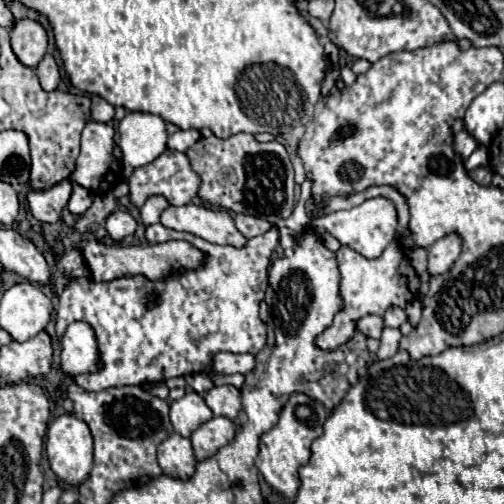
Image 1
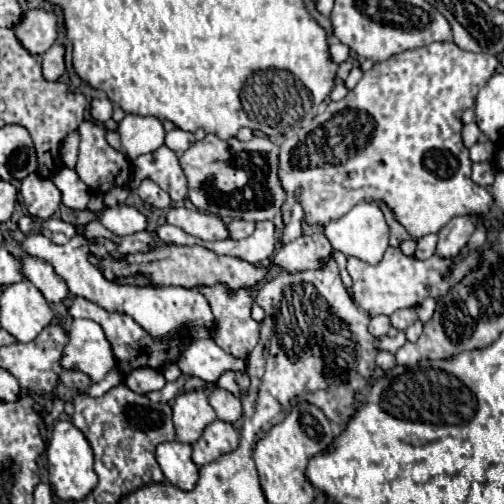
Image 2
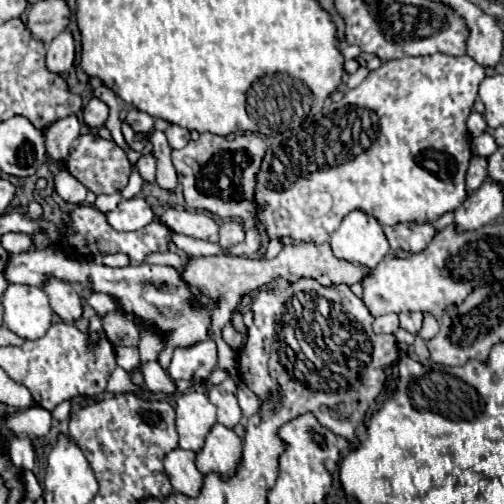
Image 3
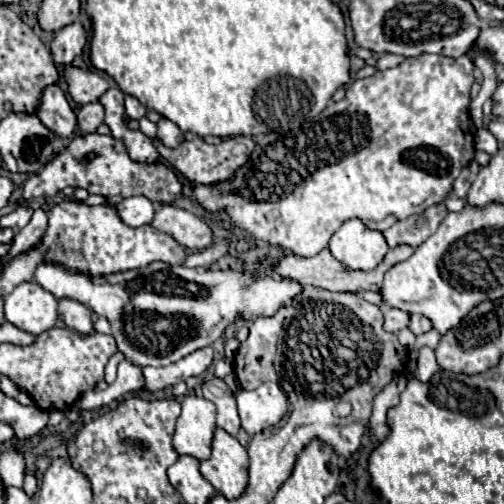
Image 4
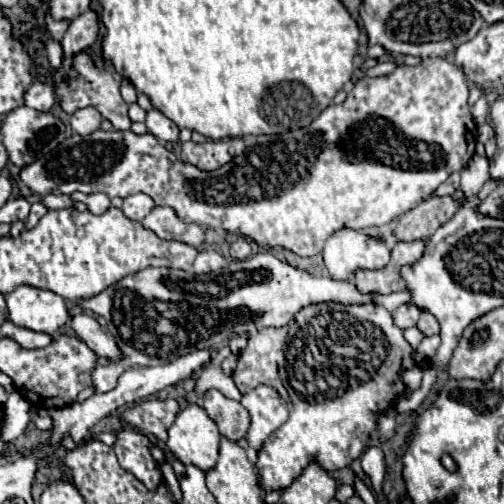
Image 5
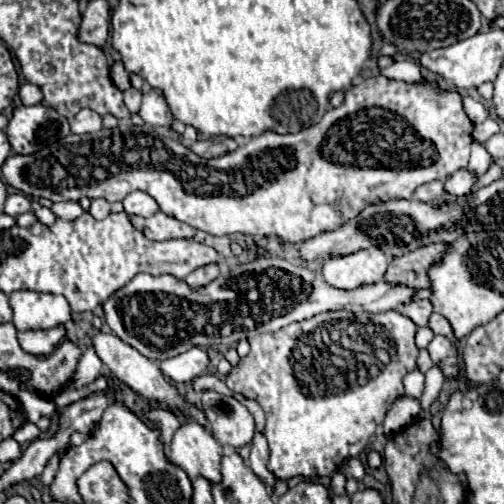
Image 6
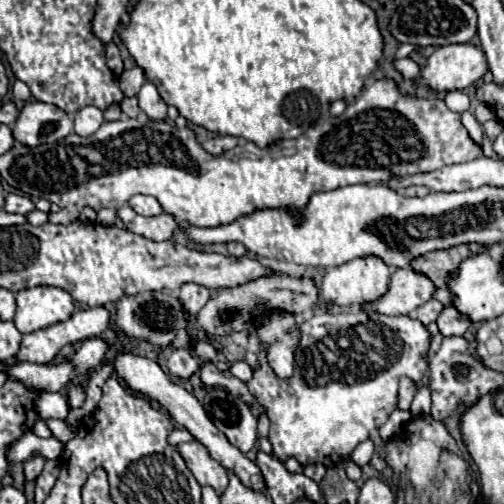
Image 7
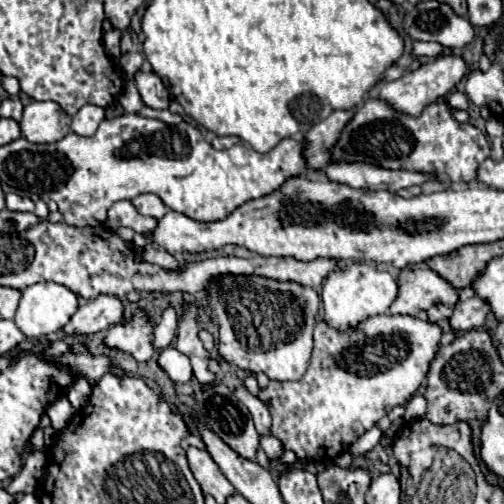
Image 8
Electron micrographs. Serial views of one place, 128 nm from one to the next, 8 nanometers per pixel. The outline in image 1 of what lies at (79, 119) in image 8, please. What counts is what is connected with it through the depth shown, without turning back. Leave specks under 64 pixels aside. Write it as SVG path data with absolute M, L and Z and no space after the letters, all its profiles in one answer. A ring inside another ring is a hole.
M92 96L92 120L110 122L114 118L114 106L100 96Z

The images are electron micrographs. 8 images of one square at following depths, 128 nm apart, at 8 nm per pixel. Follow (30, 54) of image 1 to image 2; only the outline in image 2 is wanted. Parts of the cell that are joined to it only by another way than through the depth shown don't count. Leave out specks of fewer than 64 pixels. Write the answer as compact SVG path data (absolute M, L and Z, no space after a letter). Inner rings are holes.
M28 10L14 32L30 54L44 54L58 38L58 18L50 10Z

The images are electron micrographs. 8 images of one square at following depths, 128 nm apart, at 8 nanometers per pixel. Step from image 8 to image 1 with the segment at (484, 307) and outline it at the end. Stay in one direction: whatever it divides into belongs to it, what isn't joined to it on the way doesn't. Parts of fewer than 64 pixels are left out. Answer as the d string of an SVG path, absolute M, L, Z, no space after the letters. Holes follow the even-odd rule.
M390 308L384 314L384 324L390 328L400 328L404 322L408 322L408 316L402 308Z

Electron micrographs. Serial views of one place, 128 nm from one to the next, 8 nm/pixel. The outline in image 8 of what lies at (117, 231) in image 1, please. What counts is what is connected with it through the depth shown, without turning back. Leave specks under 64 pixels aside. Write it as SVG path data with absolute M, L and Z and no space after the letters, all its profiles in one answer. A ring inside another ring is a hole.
M140 194L138 198L132 200L132 204L136 206L136 210L144 216L152 216L152 218L162 218L166 214L166 206L164 202L156 196L156 194Z

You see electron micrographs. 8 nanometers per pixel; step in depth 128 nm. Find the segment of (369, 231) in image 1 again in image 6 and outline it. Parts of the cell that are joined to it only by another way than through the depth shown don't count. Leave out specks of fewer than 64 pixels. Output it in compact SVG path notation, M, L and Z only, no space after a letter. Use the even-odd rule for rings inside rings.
M376 246L342 258L324 260L324 280L342 290L354 290L362 284L376 284L384 278L390 258Z

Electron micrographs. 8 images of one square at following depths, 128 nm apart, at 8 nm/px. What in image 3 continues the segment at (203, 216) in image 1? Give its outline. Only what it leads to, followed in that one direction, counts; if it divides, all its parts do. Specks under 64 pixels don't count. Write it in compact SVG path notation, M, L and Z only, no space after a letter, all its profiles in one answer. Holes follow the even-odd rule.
M168 208L160 214L160 222L166 224L176 234L192 236L206 242L218 242L218 224L202 212L190 212L184 208Z

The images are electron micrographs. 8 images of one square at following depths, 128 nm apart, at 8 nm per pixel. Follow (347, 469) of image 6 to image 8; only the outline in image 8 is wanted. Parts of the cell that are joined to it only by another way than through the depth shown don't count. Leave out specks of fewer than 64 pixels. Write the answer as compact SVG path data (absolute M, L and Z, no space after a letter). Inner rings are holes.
M376 424L376 426L372 426L368 432L364 432L362 436L358 436L358 438L348 446L348 452L350 452L352 456L362 456L362 454L370 452L370 450L378 444L380 436L382 436L382 428Z

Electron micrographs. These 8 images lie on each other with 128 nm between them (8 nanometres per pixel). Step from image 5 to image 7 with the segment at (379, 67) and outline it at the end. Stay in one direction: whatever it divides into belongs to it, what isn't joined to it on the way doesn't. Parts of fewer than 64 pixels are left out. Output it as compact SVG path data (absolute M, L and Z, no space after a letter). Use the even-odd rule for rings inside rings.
M460 90L448 92L448 94L444 96L444 102L446 102L446 106L448 106L452 112L464 112L464 110L470 108L468 96L466 96L464 92L460 92Z

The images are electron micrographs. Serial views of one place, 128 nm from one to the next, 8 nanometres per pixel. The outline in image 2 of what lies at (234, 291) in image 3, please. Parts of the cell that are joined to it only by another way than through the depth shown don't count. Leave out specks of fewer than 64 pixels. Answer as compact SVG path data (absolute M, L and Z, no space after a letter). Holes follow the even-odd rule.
M322 232L300 236L284 244L272 258L272 266L282 268L284 272L304 272L324 268L332 258L332 246ZM168 244L164 248L154 248L144 254L128 254L126 260L102 260L102 274L112 280L114 276L128 276L136 272L146 272L150 274L152 282L158 286L182 286L182 288L202 288L202 286L216 286L224 284L230 290L240 290L240 288L254 288L260 280L266 278L270 266L260 266L260 264L250 264L240 258L232 256L218 256L202 246L174 246ZM224 372L224 376L220 376L220 380L218 380L218 386L224 388L224 390L228 390L228 392L232 392L234 396L242 394L240 388L238 388L238 384L236 384L236 380L234 380L234 372Z

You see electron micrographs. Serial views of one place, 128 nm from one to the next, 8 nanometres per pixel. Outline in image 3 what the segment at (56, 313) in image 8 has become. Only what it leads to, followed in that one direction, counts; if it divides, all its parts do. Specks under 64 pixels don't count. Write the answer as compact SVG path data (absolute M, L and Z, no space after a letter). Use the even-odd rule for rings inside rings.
M10 284L2 294L4 324L26 340L36 340L46 334L52 324L52 308L42 288Z

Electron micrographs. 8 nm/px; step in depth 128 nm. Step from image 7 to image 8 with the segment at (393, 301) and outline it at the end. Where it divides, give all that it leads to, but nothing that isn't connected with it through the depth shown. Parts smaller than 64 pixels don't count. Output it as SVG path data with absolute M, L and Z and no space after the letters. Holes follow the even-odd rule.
M428 266L400 270L398 284L400 292L390 306L392 314L416 316L420 310L428 310L434 304L454 306L458 302L458 290Z

